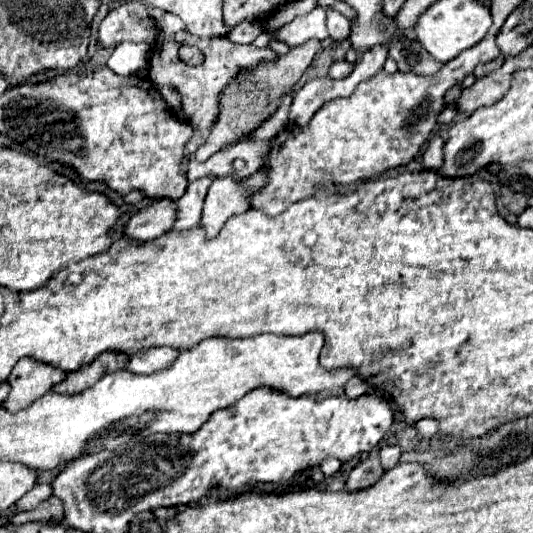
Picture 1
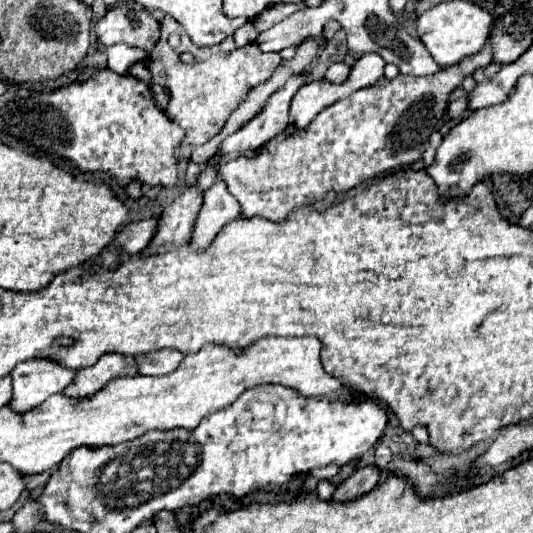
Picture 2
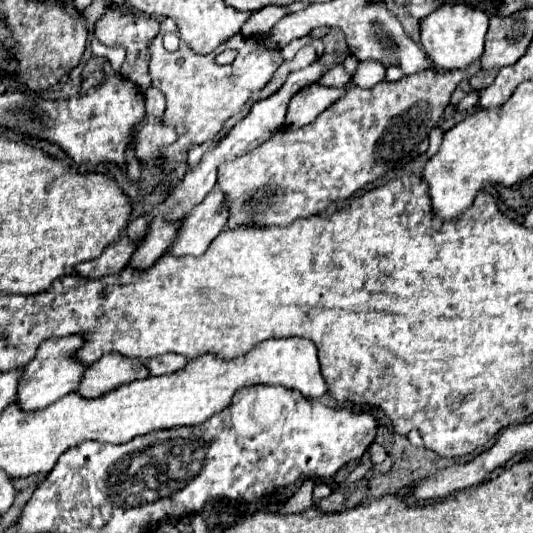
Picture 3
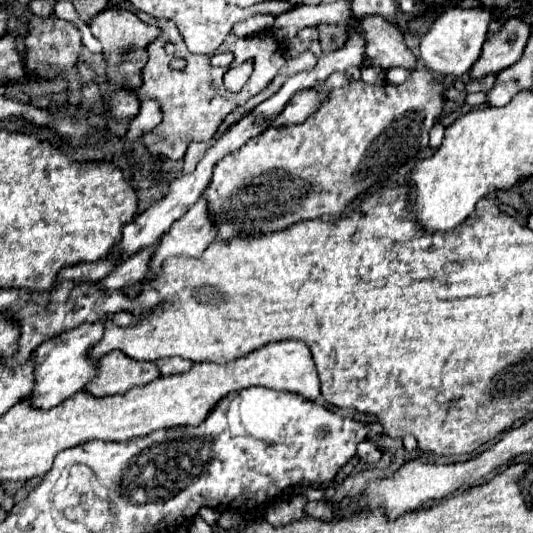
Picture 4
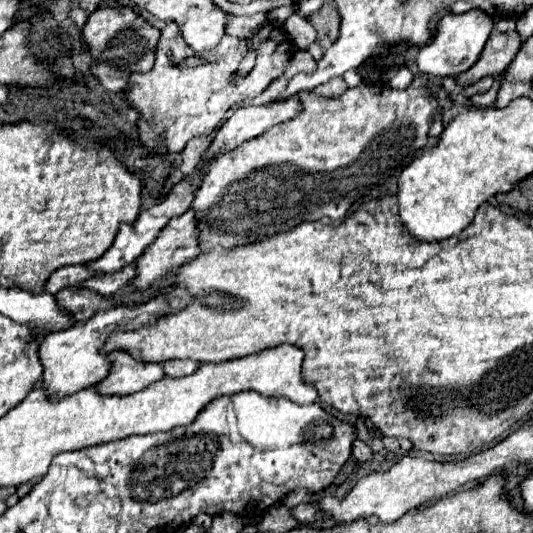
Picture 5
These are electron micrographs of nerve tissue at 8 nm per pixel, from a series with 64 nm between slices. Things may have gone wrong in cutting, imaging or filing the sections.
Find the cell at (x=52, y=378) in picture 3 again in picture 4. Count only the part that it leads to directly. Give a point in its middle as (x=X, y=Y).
(x=61, y=368)

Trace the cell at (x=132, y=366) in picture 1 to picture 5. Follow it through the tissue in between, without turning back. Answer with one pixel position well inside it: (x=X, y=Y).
(x=177, y=368)

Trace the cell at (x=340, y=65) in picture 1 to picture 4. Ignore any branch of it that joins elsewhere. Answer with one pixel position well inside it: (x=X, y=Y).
(x=336, y=81)

